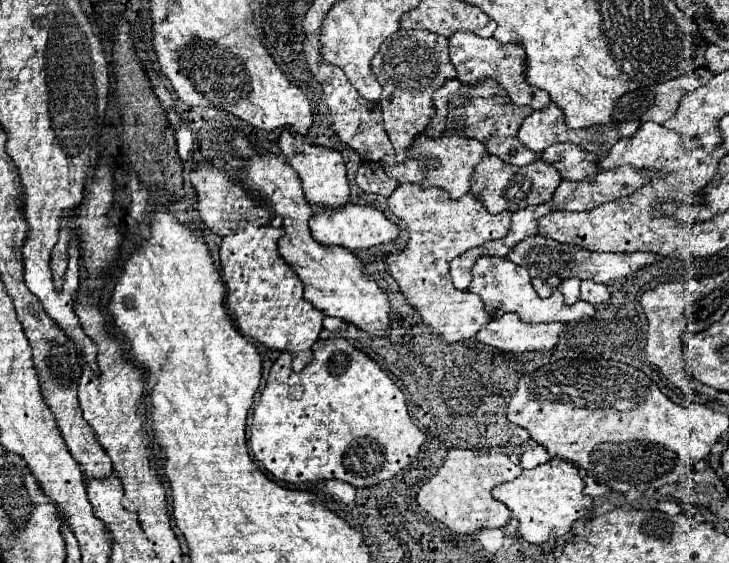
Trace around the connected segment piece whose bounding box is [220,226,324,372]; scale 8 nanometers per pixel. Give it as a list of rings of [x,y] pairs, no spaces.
[[[252,226],[236,230],[220,244],[220,266],[226,284],[226,306],[242,334],[268,348],[290,352],[294,372],[300,372],[312,356],[312,344],[322,330],[324,314],[304,300],[304,284],[278,254],[278,238],[284,228]]]

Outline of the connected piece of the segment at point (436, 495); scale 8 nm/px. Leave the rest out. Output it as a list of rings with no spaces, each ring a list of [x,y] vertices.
[[[450,448],[438,472],[420,488],[418,506],[444,522],[450,530],[472,534],[482,528],[502,528],[510,520],[508,508],[490,496],[496,484],[510,482],[522,474],[522,466],[512,464],[506,454],[494,450],[462,450]]]

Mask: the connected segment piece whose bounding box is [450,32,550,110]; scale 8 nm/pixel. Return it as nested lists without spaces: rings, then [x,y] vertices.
[[[456,32],[450,36],[450,62],[454,64],[458,78],[468,84],[478,84],[484,78],[494,78],[508,92],[510,100],[518,106],[530,106],[532,110],[544,110],[550,102],[548,92],[534,88],[526,82],[526,50],[518,44],[500,44],[496,38],[482,38],[474,32]]]

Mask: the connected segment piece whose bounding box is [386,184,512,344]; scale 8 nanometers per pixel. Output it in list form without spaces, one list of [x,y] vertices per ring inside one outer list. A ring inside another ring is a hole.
[[[402,184],[388,198],[388,208],[408,224],[410,240],[408,244],[428,242],[426,246],[408,246],[392,254],[386,262],[390,266],[392,278],[400,284],[402,294],[414,310],[422,314],[422,320],[446,342],[452,344],[464,338],[472,338],[482,326],[492,318],[486,314],[482,300],[476,294],[456,290],[448,274],[448,264],[462,252],[482,246],[484,242],[504,238],[510,232],[510,212],[490,214],[478,196],[466,194],[460,200],[450,200],[448,192],[442,188],[422,188],[414,184]]]

